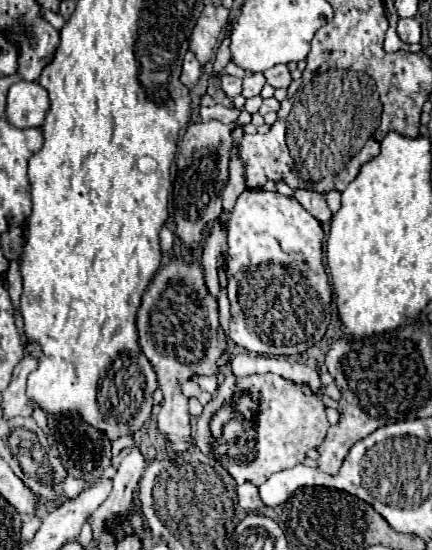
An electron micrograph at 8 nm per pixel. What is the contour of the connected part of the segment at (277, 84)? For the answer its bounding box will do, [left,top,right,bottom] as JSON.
[264,64,292,88]

